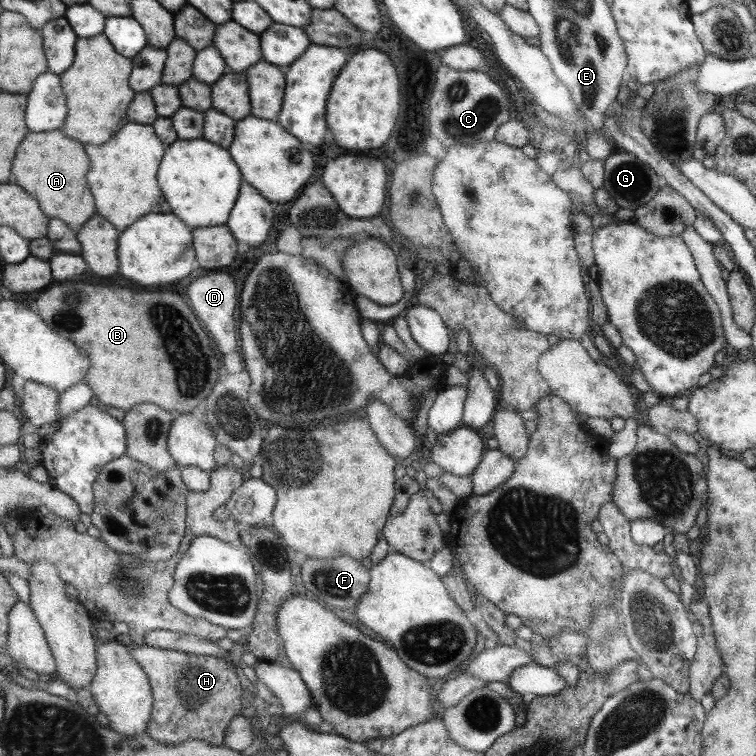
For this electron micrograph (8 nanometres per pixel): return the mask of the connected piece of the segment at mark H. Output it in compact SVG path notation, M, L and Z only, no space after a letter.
M141 645L130 648L135 662L145 671L150 681L150 691L154 694L154 708L151 709L150 723L147 725L146 733L161 744L181 744L189 739L204 740L213 746L223 745L226 736L226 729L233 720L235 714L239 714L241 704L241 686L237 676L233 674L232 666L227 666L217 657L183 653L178 650L161 650L159 647Z

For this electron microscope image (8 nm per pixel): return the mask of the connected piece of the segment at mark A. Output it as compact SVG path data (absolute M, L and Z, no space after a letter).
M61 130L30 131L18 148L12 174L19 186L39 198L43 212L49 218L59 218L71 230L78 231L93 214L93 196L89 192L85 176L87 170L89 160L85 154L85 146L78 139L64 135Z

